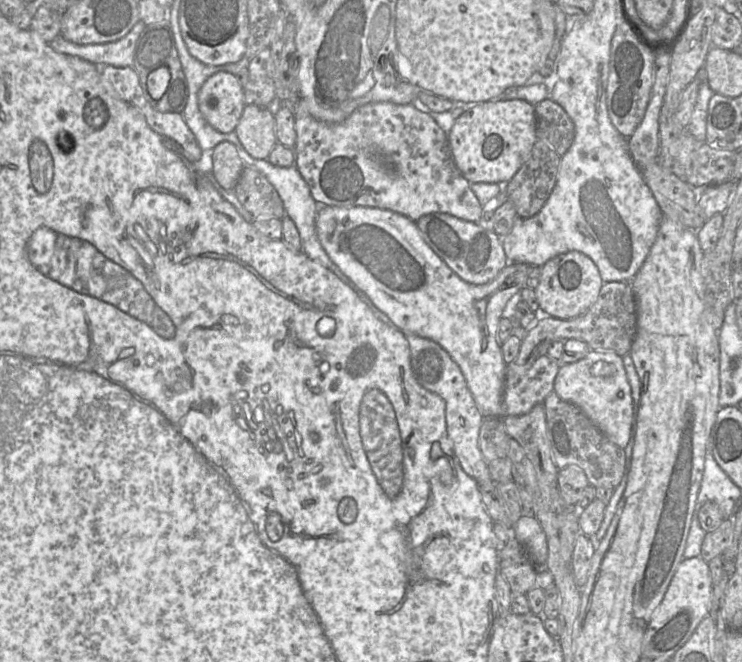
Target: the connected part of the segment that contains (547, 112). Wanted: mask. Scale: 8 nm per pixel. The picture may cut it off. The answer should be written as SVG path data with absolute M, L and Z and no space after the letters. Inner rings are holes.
M551 98L535 105L537 138L563 156L574 141L574 124L565 110Z

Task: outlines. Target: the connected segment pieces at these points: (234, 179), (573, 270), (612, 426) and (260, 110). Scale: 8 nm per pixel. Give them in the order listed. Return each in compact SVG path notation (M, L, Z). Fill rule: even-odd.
M227 141L219 143L212 152L212 174L225 190L234 190L245 165L236 147Z
M569 251L548 260L541 267L540 281L534 289L539 309L553 318L573 319L584 314L597 300L603 285L594 262L577 251Z
M590 350L581 360L561 364L553 392L578 407L614 444L625 448L634 422L634 403L623 359L612 351Z
M246 105L234 131L255 159L266 160L277 143L275 116L265 107Z

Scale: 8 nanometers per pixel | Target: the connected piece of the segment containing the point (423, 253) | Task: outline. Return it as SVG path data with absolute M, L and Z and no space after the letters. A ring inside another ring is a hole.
M320 206L316 229L329 259L389 317L394 326L406 335L417 335L437 343L450 355L460 368L484 419L501 418L507 364L503 360L497 330L508 301L525 287L529 267L533 265L509 263L487 284L467 283L427 245L414 221L379 208Z

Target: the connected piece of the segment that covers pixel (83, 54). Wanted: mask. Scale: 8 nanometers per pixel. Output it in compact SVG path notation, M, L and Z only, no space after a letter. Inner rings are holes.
M139 20L133 28L119 40L97 44L76 44L59 34L49 42L59 53L83 58L95 65L112 65L116 67L132 67L135 61L138 39L146 24Z

